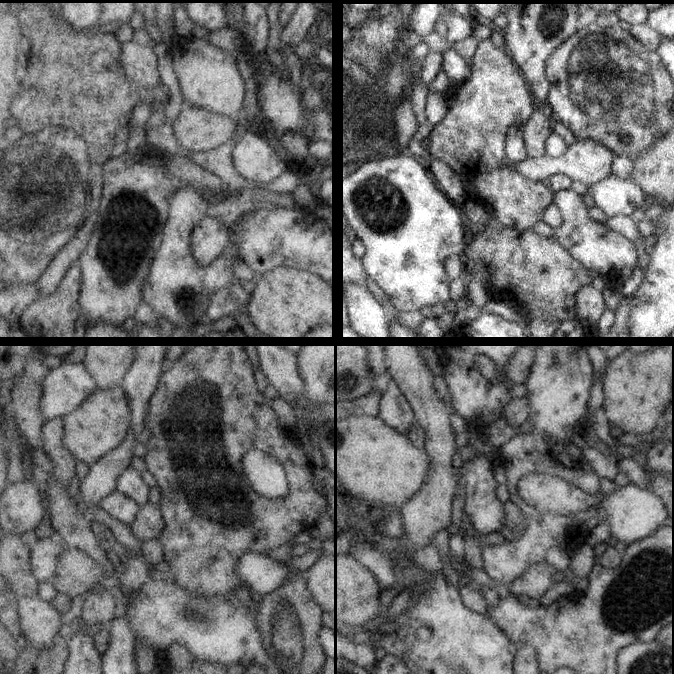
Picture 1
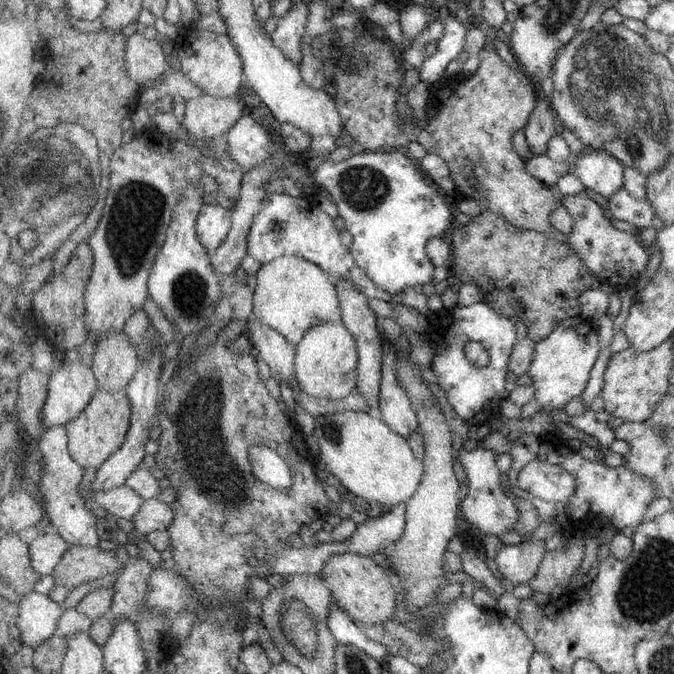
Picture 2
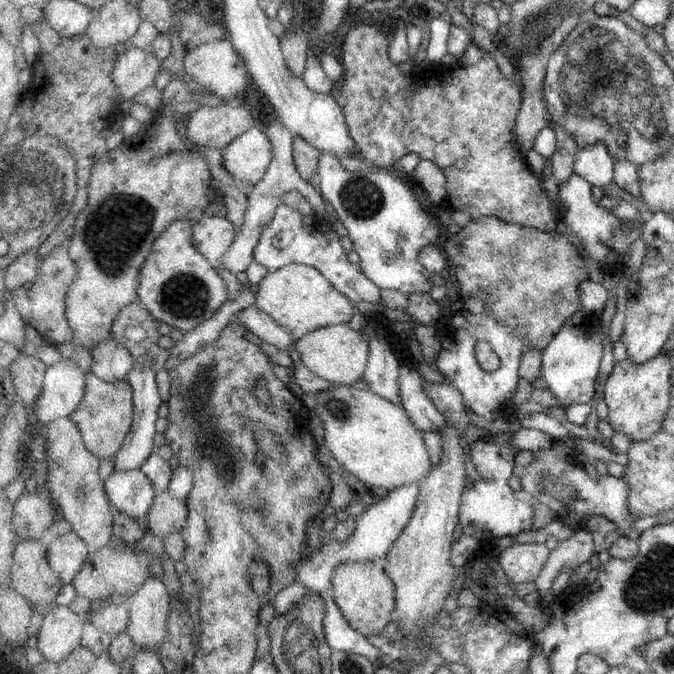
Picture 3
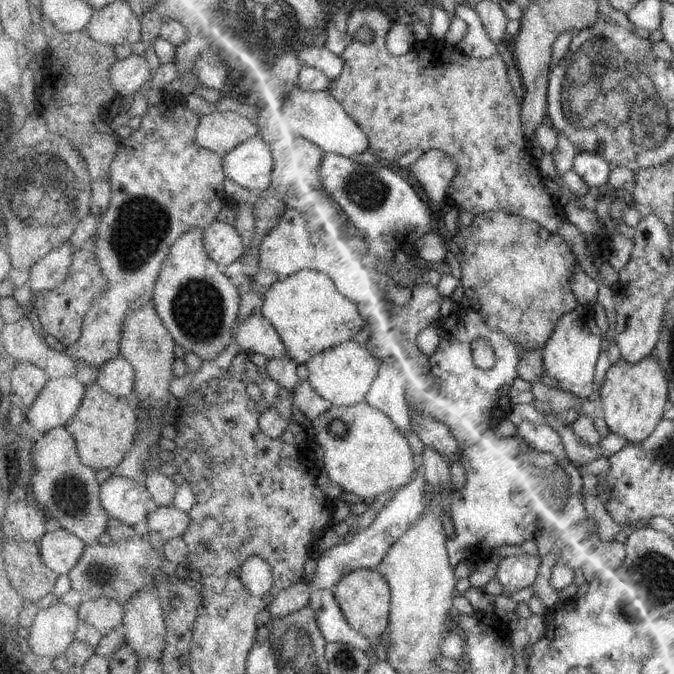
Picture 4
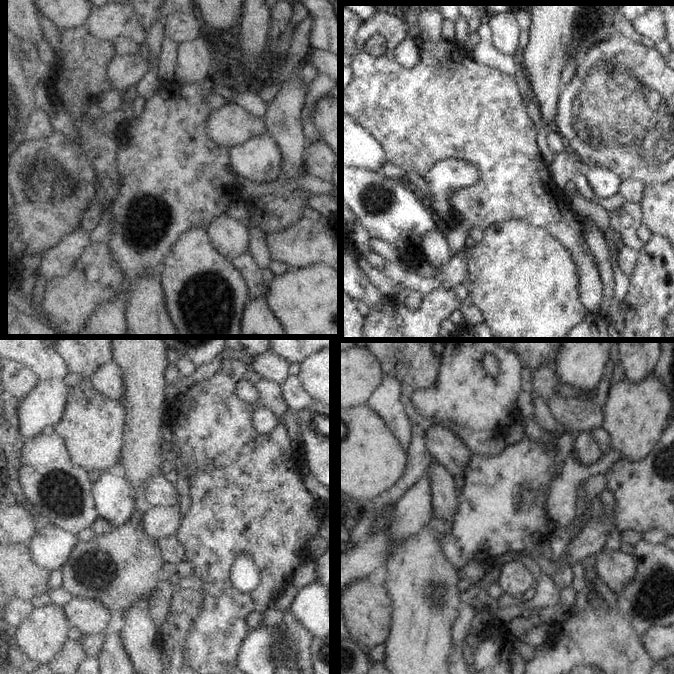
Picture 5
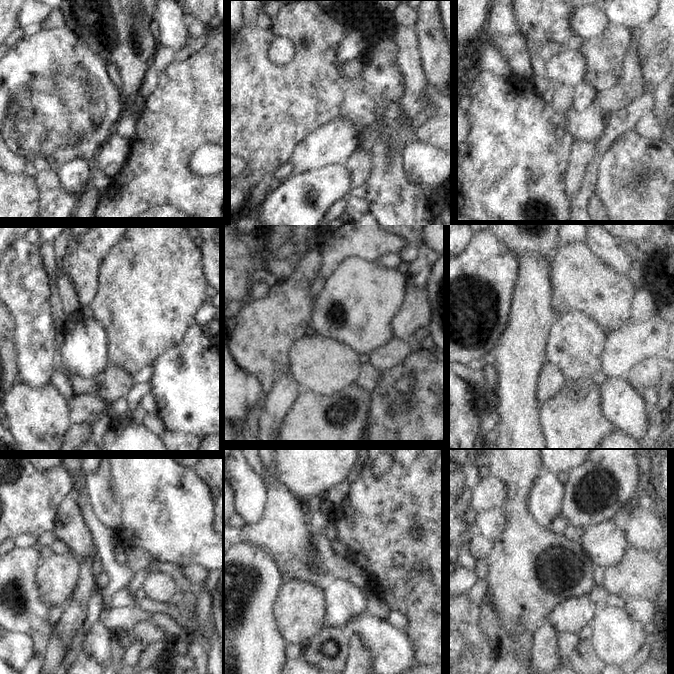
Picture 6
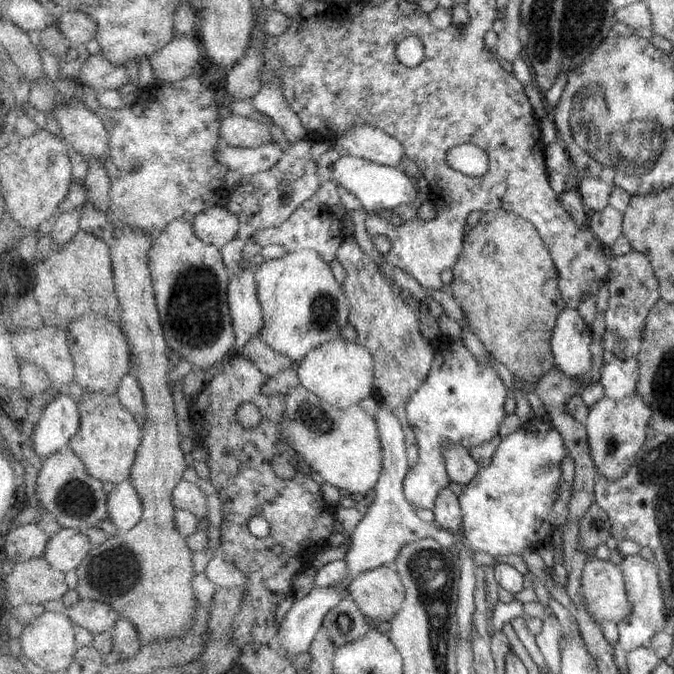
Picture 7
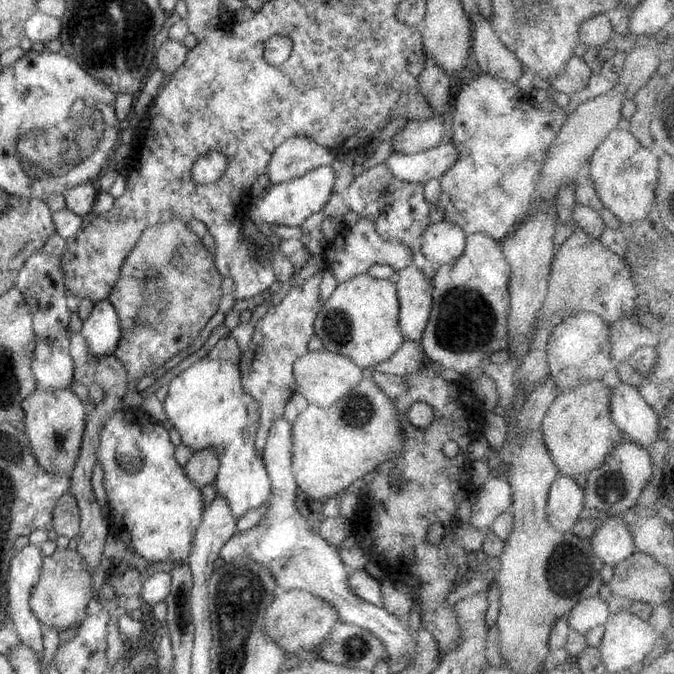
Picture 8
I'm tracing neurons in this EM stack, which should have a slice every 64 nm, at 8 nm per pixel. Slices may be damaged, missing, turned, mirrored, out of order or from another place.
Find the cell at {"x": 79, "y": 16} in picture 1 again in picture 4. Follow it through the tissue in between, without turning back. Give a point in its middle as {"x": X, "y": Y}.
{"x": 73, "y": 15}

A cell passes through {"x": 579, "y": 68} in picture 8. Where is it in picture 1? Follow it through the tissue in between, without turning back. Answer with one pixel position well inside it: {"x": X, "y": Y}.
{"x": 141, "y": 63}

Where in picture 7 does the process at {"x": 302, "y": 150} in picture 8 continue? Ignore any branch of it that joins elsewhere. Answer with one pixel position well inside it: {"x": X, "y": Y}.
{"x": 364, "y": 141}

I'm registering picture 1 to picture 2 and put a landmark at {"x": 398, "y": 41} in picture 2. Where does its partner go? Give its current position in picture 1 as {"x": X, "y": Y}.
{"x": 399, "y": 39}

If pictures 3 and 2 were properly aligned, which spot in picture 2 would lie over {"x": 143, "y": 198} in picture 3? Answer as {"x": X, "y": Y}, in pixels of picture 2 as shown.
{"x": 155, "y": 187}

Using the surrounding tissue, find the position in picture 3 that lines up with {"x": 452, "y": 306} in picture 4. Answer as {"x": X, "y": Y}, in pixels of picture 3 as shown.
{"x": 451, "y": 309}

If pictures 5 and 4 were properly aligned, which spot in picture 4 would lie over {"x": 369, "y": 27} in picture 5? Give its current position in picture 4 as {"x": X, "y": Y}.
{"x": 359, "y": 18}

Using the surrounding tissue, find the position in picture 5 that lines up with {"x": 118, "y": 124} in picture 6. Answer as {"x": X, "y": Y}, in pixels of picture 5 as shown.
{"x": 560, "y": 137}

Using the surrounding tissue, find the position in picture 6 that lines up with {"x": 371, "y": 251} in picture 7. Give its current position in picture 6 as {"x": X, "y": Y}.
{"x": 290, "y": 262}

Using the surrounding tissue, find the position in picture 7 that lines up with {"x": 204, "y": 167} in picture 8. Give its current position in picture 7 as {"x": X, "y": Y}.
{"x": 474, "y": 161}

